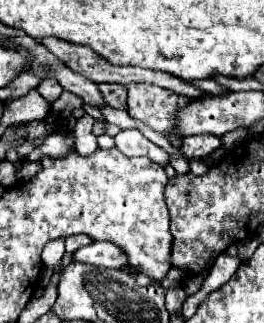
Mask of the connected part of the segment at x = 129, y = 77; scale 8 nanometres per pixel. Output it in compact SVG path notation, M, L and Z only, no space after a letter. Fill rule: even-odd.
M45 37L43 39L43 45L59 59L63 61L69 69L73 69L75 73L95 81L95 83L123 83L123 85L129 85L129 83L155 83L155 85L161 85L163 89L169 89L169 91L175 91L179 95L187 95L187 97L201 97L201 95L207 95L205 91L201 91L199 87L195 87L193 83L187 83L183 79L175 79L173 75L167 75L167 73L161 73L161 71L149 71L149 69L139 69L139 67L115 67L111 63L107 63L103 57L99 57L95 51L91 51L89 47L75 47L71 43L65 43L65 41L59 41L59 39L53 39L53 37Z

